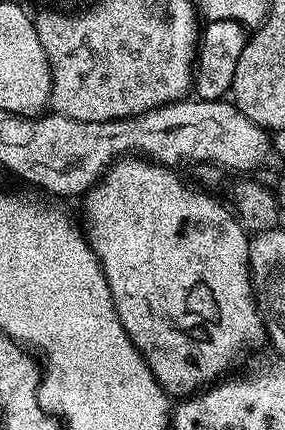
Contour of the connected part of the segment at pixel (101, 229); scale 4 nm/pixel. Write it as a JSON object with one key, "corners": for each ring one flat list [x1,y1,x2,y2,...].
{"corners":[[121,157,105,170,104,176,99,179,96,186,86,192,82,202,84,219,88,222,88,231,86,227,88,245,104,270,104,276,110,285,110,293,114,297,114,307,130,341,144,355,162,390,167,391,172,397,188,397,199,392,205,385,223,380,233,370,231,367,235,365,236,358,243,353,244,347,250,346,255,339,263,340,266,332,264,320,260,318,260,311,256,307,256,296,252,293,252,274,248,268,249,232,240,226,239,218,229,208,228,212,222,204,208,195,203,195,208,194,203,190,191,191,190,188,183,187,176,174,173,168,161,167,159,163,153,163,143,157]]}

